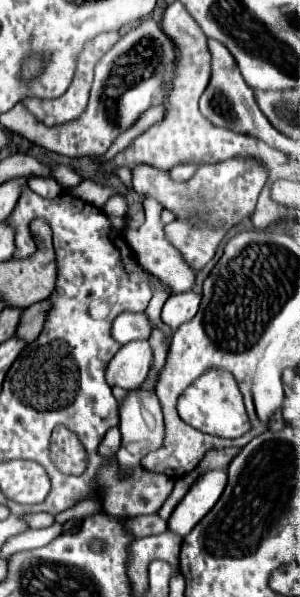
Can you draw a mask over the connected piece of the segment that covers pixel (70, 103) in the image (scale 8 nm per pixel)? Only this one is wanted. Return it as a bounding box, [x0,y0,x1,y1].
[20,31,120,127]

